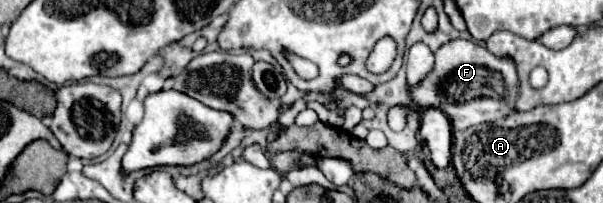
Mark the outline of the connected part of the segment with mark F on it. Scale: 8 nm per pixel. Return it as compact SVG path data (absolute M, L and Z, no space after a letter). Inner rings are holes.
M453 39L435 51L433 71L409 91L409 97L419 111L427 107L441 109L449 117L453 129L495 123L505 119L509 111L515 109L515 101L519 97L517 71L509 59L489 55L483 45L467 39Z

